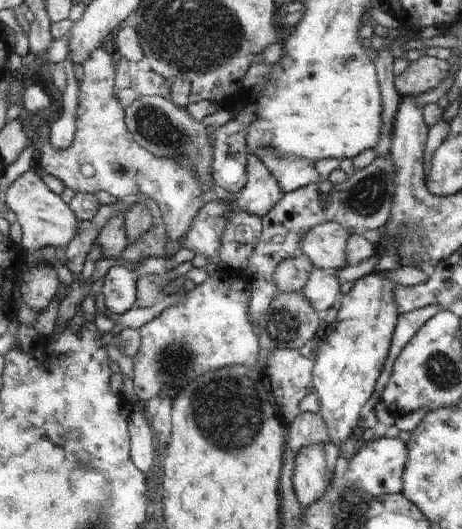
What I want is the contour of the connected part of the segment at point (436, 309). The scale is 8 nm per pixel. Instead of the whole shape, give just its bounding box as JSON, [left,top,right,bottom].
[377,304,443,392]

